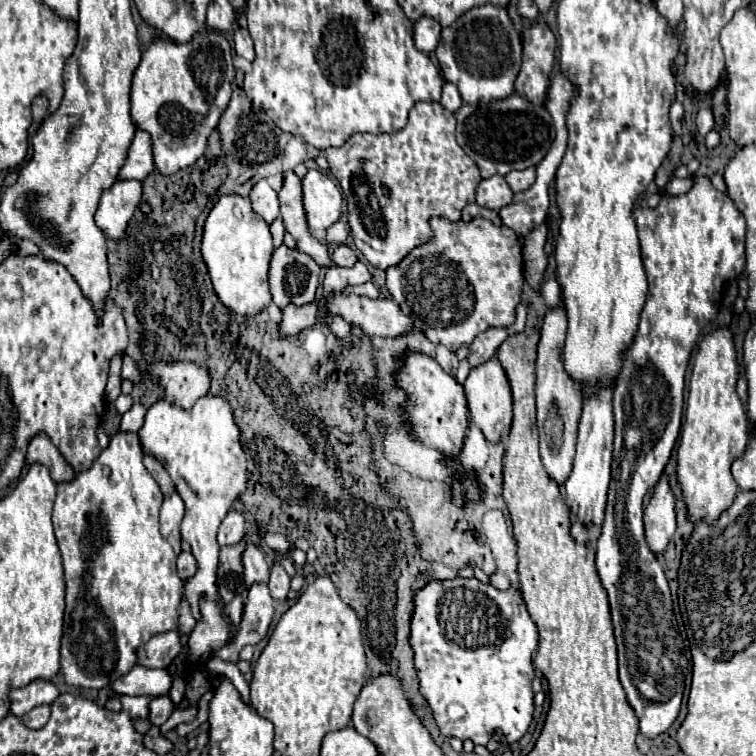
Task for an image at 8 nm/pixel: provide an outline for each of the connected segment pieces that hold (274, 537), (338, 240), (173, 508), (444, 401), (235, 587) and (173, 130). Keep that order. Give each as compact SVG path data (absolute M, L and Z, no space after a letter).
M266 534L264 536L264 540L266 540L266 544L272 548L272 550L276 550L276 552L280 552L280 554L286 554L288 552L288 540L284 538L284 536L280 536L280 534Z
M344 218L338 220L336 224L332 224L328 230L326 230L326 240L334 246L340 246L344 244L348 238L348 232L346 232L346 224L344 224Z
M172 492L164 498L160 510L160 532L170 542L176 554L180 554L180 522L184 516L184 502L178 492Z
M408 354L404 356L404 366L400 374L396 374L398 386L402 386L408 392L408 416L412 434L426 446L442 450L448 458L456 456L460 452L460 444L464 440L466 430L466 396L464 388L446 374L438 362L424 354Z
M242 540L234 546L222 546L220 548L220 564L216 574L216 586L224 602L230 602L234 596L238 596L244 586L244 566L242 566L242 552L246 550L248 542Z
M220 32L196 34L194 40L210 40L210 54L194 50L188 44L174 44L166 38L156 38L142 54L142 62L132 80L130 116L136 128L150 132L154 166L160 176L194 164L208 146L208 136L218 126L218 120L230 100L230 82L234 80L230 44Z

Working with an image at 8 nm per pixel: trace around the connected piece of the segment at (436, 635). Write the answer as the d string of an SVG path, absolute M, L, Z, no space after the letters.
M458 576L458 578L452 578L452 580L432 580L432 582L428 582L422 590L418 590L414 604L416 604L416 610L414 610L412 624L410 624L410 644L414 648L414 666L416 666L418 680L420 680L420 692L426 698L426 702L430 704L430 708L434 712L434 720L436 720L440 732L444 736L450 736L450 738L460 738L460 740L470 738L474 744L486 746L492 740L494 732L500 730L506 736L508 744L518 742L528 732L528 728L532 724L532 716L534 716L534 690L532 690L534 664L532 664L532 654L538 646L538 628L532 622L522 596L516 594L512 588L508 588L506 592L500 592L490 584L478 582L476 578L468 580L468 578Z

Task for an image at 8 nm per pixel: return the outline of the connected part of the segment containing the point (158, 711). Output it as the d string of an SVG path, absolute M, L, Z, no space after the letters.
M158 696L158 698L154 698L148 708L150 708L148 720L150 720L154 726L162 726L162 724L170 718L170 714L174 712L174 704L172 704L172 700L170 700L168 696Z

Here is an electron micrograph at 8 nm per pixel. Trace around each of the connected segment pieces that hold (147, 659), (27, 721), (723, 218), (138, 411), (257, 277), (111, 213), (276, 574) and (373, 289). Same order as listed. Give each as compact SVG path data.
M178 630L154 636L148 644L138 648L138 664L146 668L166 668L180 652Z
M42 704L42 706L36 706L32 708L30 712L26 712L22 716L22 724L32 728L32 730L38 730L42 726L46 726L46 722L50 720L50 706L48 704Z
M696 176L696 182L688 194L662 196L656 208L636 208L634 218L640 236L642 262L648 276L648 296L638 330L634 334L632 344L624 350L624 362L614 382L614 462L606 518L596 544L596 568L610 600L612 624L618 642L620 682L626 690L630 706L634 708L640 720L640 732L646 738L656 738L672 726L680 712L684 680L688 674L688 660L684 656L684 642L672 612L672 598L666 576L662 572L660 562L656 560L656 554L646 544L642 502L648 490L654 488L654 484L662 476L664 466L670 460L670 454L680 434L684 376L696 338L702 326L714 320L720 308L722 288L728 278L734 280L744 272L746 220L738 212L734 202L724 192L718 192L706 176Z
M134 404L126 414L122 414L120 420L120 432L138 432L144 424L146 408L142 404Z
M222 196L208 214L202 238L202 258L208 266L214 292L220 302L240 316L252 316L264 310L270 302L268 264L272 256L270 226L254 212L248 198Z
M138 180L114 182L110 190L100 198L100 208L96 212L96 224L106 234L106 238L120 242L126 226L140 202L142 184Z
M274 562L272 570L270 570L270 582L268 582L270 594L274 600L286 600L286 594L290 590L290 576L286 574L284 566L280 562Z
M366 282L365 284L358 286L350 286L350 288L344 288L344 294L362 294L362 296L368 296L368 298L376 299L379 297L380 291L372 282Z

